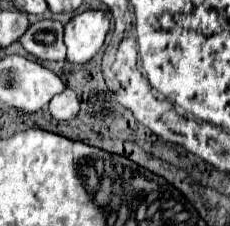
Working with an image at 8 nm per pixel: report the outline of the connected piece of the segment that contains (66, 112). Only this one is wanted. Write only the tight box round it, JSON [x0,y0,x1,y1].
[49,89,79,121]

